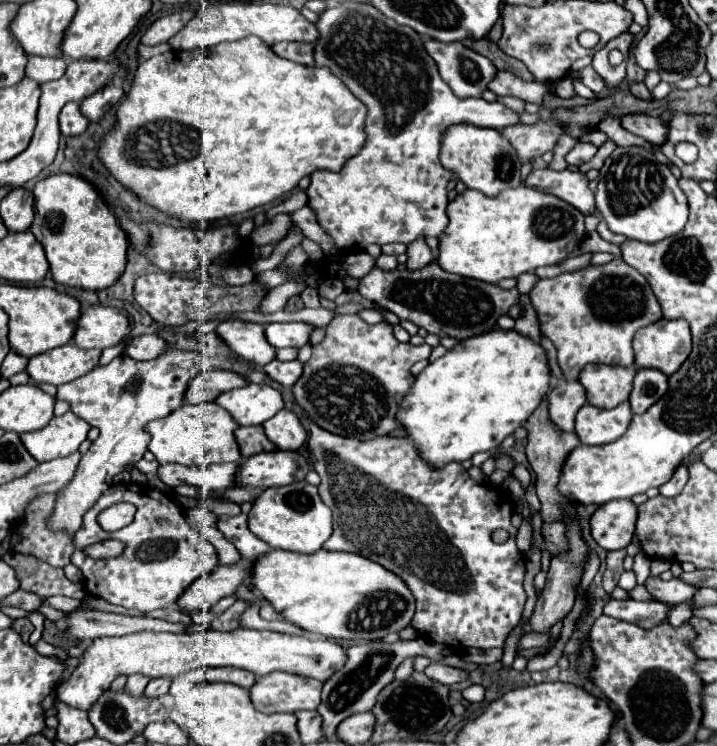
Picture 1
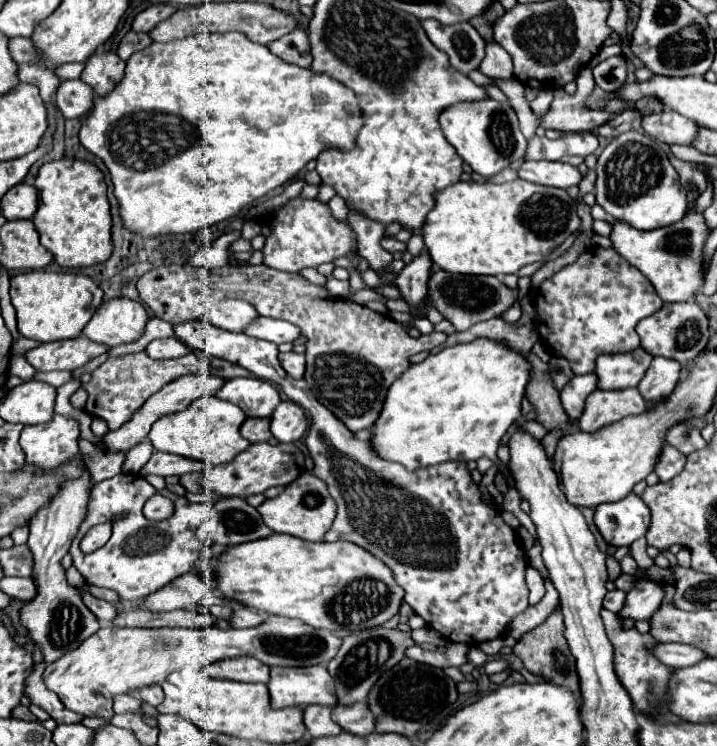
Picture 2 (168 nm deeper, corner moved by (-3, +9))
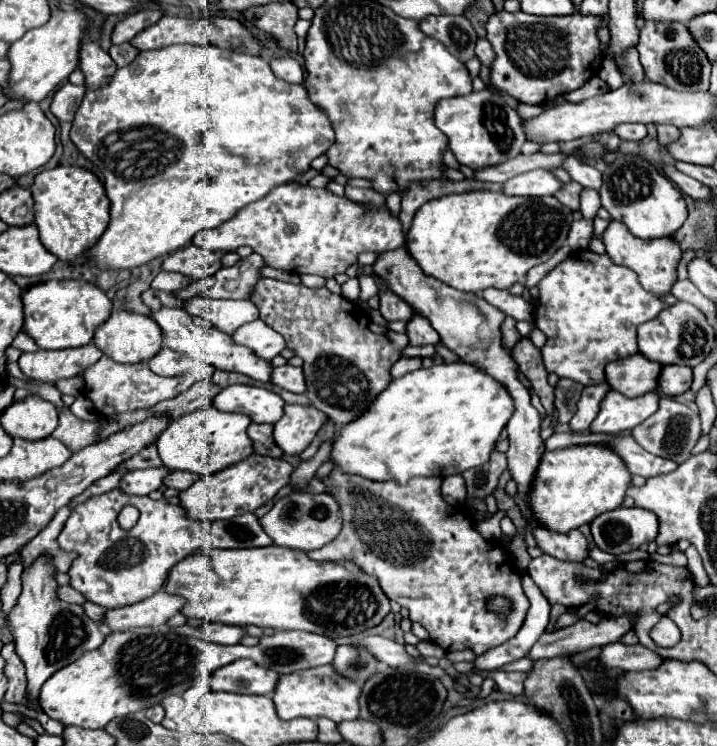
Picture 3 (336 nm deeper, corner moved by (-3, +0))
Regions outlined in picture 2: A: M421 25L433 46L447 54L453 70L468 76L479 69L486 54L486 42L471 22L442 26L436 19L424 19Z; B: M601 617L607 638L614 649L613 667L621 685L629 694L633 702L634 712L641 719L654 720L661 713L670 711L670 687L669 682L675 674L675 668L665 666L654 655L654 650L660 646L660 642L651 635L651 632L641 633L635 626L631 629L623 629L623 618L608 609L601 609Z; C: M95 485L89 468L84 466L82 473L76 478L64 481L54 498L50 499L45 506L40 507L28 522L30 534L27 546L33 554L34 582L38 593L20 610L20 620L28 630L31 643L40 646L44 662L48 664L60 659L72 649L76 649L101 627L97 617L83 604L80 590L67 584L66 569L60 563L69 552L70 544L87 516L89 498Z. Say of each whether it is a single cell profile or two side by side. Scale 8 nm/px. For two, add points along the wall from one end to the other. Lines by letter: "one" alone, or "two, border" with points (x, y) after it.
A: one
B: one
C: one

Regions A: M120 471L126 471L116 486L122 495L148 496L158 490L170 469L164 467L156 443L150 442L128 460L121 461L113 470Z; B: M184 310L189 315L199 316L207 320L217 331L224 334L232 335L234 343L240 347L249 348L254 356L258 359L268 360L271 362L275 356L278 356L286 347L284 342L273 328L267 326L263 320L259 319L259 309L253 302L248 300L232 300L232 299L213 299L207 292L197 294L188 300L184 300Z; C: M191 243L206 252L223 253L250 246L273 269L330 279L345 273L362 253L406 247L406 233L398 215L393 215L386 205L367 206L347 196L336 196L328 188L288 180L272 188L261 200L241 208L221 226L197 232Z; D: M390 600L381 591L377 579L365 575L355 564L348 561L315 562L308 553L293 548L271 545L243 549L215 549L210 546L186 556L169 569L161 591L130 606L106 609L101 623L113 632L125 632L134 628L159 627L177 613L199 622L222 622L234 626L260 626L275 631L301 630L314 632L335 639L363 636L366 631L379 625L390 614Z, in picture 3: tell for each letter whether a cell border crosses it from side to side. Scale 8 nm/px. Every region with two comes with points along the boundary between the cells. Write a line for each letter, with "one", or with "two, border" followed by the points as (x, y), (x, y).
A: two, border (163, 467), (147, 467), (126, 471)
B: two, border (258, 319), (248, 321), (231, 334)
C: one
D: two, border (160, 591), (179, 595), (184, 600), (180, 611)

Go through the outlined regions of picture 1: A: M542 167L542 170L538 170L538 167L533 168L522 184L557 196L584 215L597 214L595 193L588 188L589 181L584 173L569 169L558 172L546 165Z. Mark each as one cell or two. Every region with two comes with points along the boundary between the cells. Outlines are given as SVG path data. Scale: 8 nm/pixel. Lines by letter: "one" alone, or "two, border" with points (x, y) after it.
A: one

